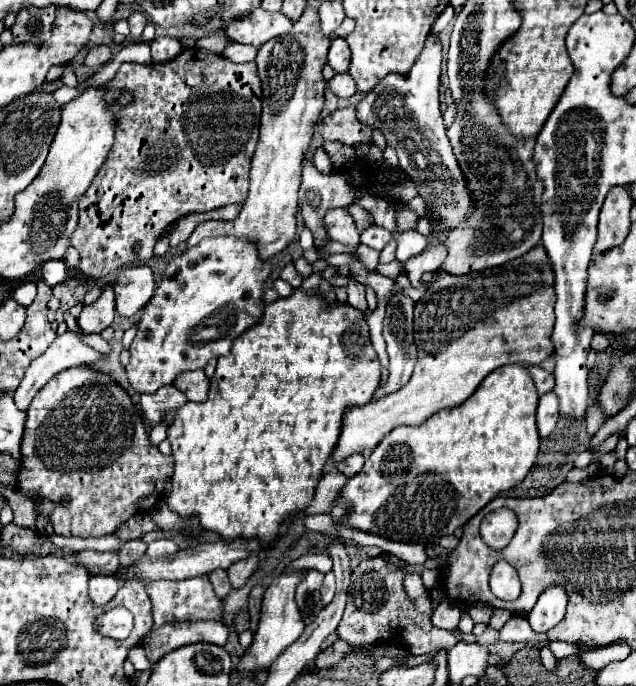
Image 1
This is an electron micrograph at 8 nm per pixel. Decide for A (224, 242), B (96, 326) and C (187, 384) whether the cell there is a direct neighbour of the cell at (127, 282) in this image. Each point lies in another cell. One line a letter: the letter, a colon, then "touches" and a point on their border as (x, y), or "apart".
A: touches (147, 302)
B: touches (114, 298)
C: apart

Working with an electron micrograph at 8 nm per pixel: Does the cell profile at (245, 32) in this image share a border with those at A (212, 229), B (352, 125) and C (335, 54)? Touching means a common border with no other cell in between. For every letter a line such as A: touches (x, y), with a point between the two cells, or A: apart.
A: touches (277, 36)
B: apart
C: apart

